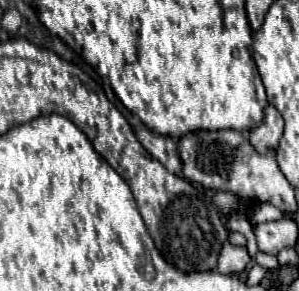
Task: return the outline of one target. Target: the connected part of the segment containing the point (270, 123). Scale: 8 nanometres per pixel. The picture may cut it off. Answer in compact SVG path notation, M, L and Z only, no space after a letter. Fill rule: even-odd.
M267 105L265 119L251 129L249 141L259 153L265 153L269 147L275 147L279 143L281 133L283 133L283 117L281 113L277 113L277 109L273 109L273 105Z

